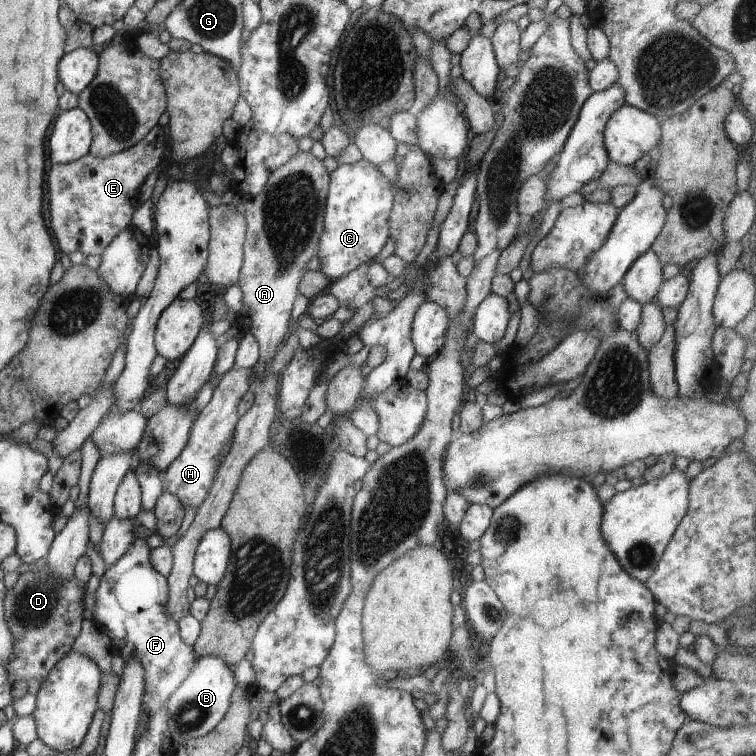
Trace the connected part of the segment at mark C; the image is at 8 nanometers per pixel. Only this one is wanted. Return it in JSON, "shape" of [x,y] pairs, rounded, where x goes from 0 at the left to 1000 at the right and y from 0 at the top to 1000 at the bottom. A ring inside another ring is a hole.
{"shape":[[[476,210],[462,218],[451,218],[435,230],[437,238],[427,280],[427,307],[419,320],[419,344],[422,344],[422,358],[427,365],[442,370],[462,362],[468,354],[478,349],[491,347],[501,331],[507,328],[515,313],[513,282],[519,272],[521,251],[516,241],[503,230],[496,218]]]}

